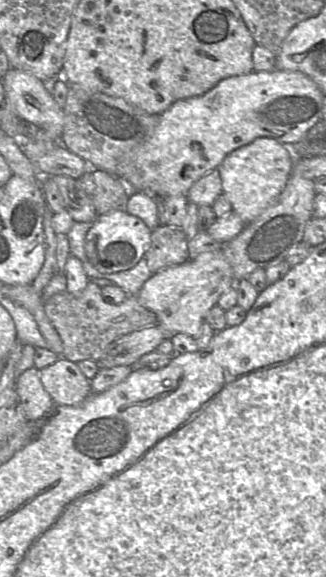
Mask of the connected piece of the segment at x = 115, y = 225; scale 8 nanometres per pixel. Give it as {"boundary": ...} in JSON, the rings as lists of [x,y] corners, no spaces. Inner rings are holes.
{"boundary":[[[125,210],[98,215],[85,237],[85,252],[92,265],[102,273],[115,273],[134,267],[151,243],[151,229],[142,219]]]}

